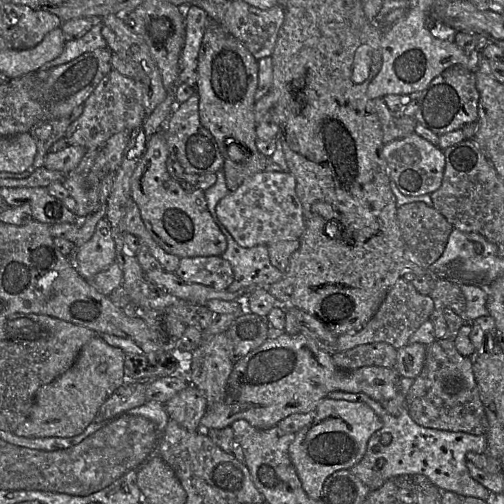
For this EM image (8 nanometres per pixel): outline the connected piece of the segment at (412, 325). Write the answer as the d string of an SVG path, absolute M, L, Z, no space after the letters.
M399 278L388 291L385 299L368 323L357 332L345 333L337 338L337 352L344 352L358 345L385 342L395 349L409 343L410 336L427 320L438 304L430 295L419 293L406 278Z

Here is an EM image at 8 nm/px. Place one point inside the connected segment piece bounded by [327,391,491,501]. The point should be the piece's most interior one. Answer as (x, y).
(439, 455)

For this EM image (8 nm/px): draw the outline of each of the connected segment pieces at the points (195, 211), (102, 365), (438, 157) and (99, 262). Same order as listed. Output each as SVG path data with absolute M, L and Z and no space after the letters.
M164 127L148 140L145 154L131 177L131 197L140 210L146 229L163 250L179 258L221 256L227 248L227 241L208 210L204 191L200 189L188 191L176 182L166 167L168 156Z
M97 334L82 347L67 371L37 390L28 418L14 433L25 438L69 438L82 434L95 421L102 404L127 381L125 358L123 350L107 344Z
M415 132L396 139L383 147L383 157L387 163L390 179L406 196L431 194L440 188L445 169L445 155L442 149L433 145Z
M105 217L98 222L93 236L75 251L74 265L83 278L91 279L115 262L115 242Z

